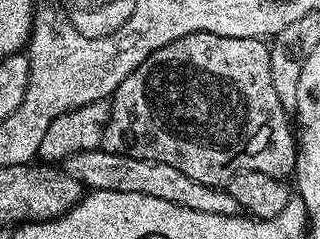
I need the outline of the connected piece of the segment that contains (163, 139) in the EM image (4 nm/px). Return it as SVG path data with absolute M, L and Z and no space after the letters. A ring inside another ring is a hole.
M196 32L184 36L180 40L172 40L172 44L164 44L156 52L152 52L114 90L112 97L109 99L110 119L104 128L101 149L112 152L113 154L123 154L124 156L136 156L140 160L156 160L164 164L172 164L172 168L177 168L179 172L184 172L191 180L197 180L200 184L208 184L219 188L229 187L230 181L234 175L244 172L245 170L255 170L264 172L273 178L283 180L289 179L295 173L296 163L298 160L298 148L296 145L296 130L292 125L292 118L280 104L280 96L276 96L276 87L272 84L272 64L270 63L270 48L263 39L260 38L237 38L236 36L216 36L208 32Z

